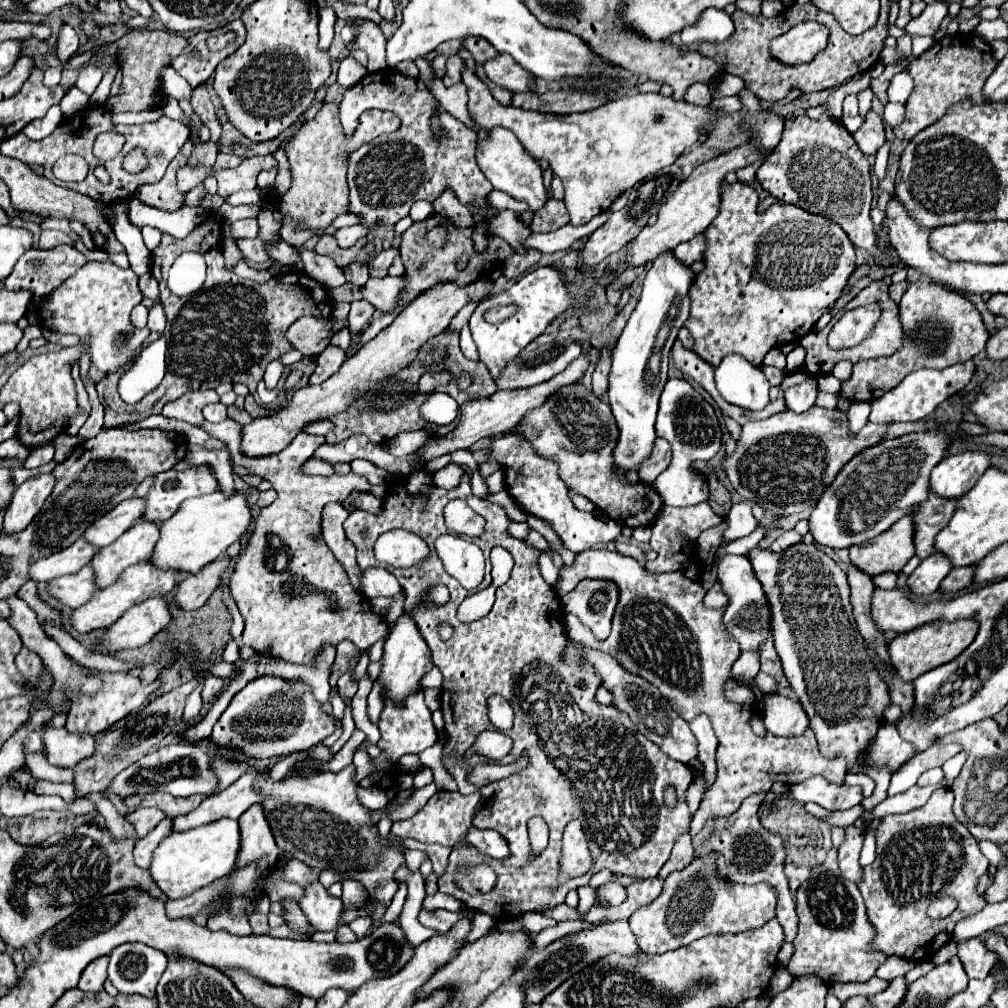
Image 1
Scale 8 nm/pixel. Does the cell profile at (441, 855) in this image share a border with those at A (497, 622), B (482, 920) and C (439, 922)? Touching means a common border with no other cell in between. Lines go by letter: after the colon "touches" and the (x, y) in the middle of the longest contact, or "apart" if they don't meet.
A: touches (447, 863)
B: apart
C: apart

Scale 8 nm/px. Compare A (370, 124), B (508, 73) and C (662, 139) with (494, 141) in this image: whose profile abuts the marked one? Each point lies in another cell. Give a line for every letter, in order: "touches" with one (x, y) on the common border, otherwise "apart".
A: apart
B: apart
C: touches (514, 134)

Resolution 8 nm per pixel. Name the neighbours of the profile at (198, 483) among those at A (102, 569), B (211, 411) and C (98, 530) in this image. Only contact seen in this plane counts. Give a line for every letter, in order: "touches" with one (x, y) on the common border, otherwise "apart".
A: touches (150, 521)
B: apart
C: touches (145, 507)

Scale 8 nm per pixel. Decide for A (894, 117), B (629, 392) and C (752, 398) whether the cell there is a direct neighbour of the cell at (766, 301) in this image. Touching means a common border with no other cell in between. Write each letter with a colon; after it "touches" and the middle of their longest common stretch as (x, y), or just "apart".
A: apart
B: touches (689, 299)
C: touches (741, 355)

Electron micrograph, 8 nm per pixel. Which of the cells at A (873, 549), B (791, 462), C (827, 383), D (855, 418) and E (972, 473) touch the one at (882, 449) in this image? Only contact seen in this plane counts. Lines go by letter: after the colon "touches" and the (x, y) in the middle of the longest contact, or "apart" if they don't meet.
A: touches (880, 533)
B: touches (841, 469)
C: apart
D: apart
E: touches (931, 472)

